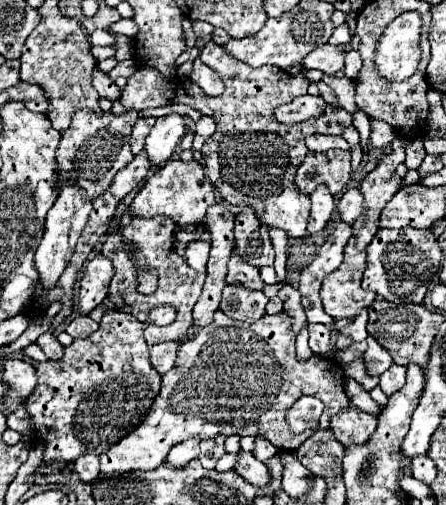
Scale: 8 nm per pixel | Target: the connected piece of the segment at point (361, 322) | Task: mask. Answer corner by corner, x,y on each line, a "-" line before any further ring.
363,309
363,313
359,313
351,325
343,327
341,333
349,335
353,341
363,341
367,337
367,309

